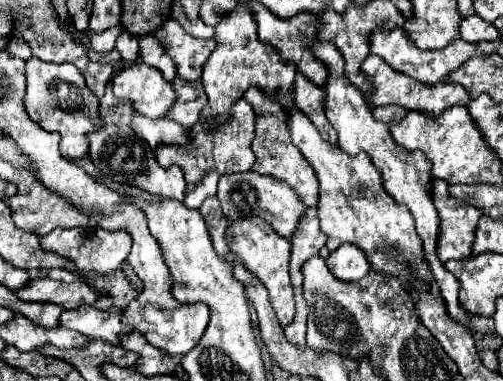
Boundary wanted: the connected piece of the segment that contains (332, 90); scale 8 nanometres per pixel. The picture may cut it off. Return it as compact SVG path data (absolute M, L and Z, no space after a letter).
M313 42L313 50L315 56L319 60L323 60L329 68L329 78L325 82L325 92L327 92L327 100L325 100L325 112L329 122L333 124L333 128L339 134L339 148L349 152L349 150L365 150L371 158L371 162L375 164L375 168L381 172L383 178L383 188L395 198L395 202L405 204L409 208L409 212L415 218L415 226L417 226L417 234L423 240L423 254L427 264L431 266L433 278L441 290L441 296L445 300L445 306L451 314L453 320L461 322L461 324L469 324L471 316L467 310L463 310L461 302L459 302L459 280L445 270L443 262L437 260L437 240L439 240L439 212L433 204L433 194L431 194L431 186L433 186L433 174L431 174L431 162L427 160L427 156L421 150L405 150L401 146L397 146L397 142L393 142L393 136L389 134L389 126L385 126L383 122L373 120L371 116L371 106L365 102L365 98L361 96L361 92L345 78L343 72L343 56L339 54L337 48L333 48L333 42Z

